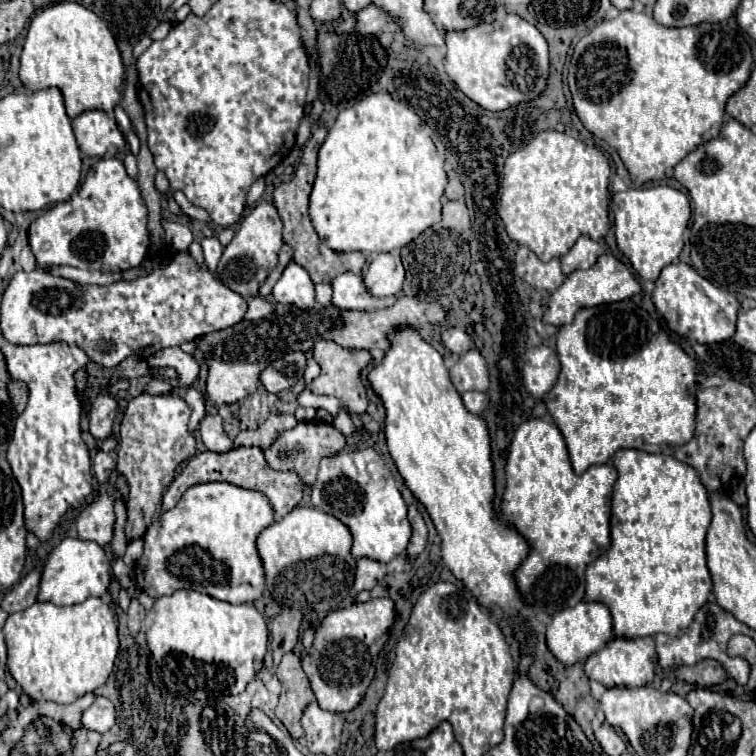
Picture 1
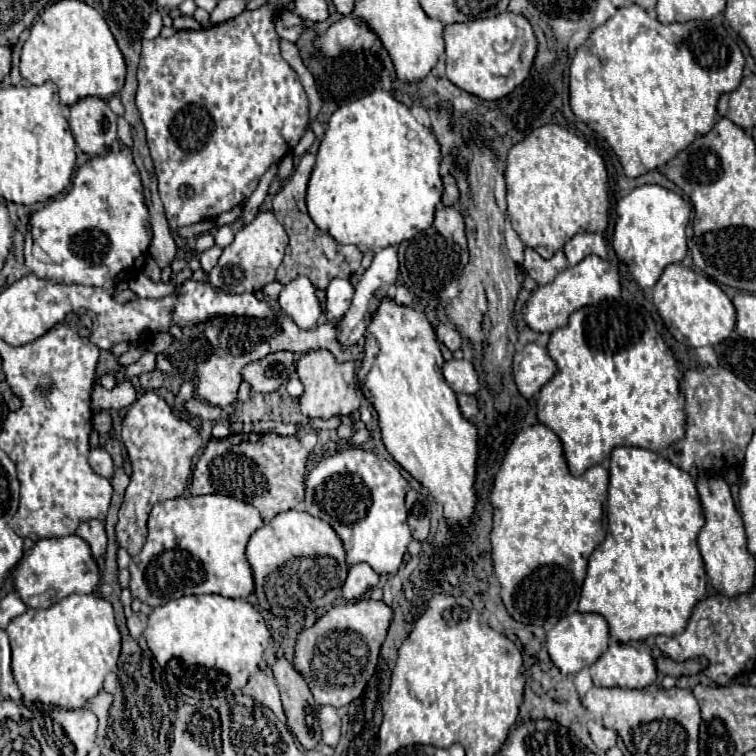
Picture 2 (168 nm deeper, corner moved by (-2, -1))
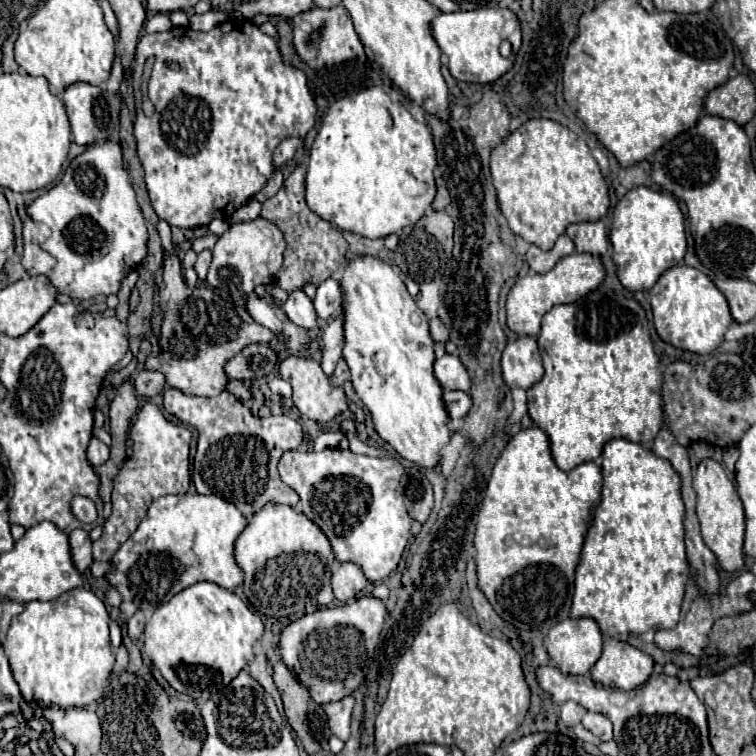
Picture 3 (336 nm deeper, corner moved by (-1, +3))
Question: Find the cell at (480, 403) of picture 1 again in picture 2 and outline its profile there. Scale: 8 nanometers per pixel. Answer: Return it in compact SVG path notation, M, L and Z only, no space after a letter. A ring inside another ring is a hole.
M457 395L457 399L459 399L461 413L463 413L467 419L473 419L473 417L479 413L479 401L475 399L475 395Z

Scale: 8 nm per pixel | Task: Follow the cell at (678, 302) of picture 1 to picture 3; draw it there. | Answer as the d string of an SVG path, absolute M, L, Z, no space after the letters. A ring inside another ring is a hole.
M674 265L648 293L654 313L654 327L662 341L698 355L712 353L724 341L724 333L732 323L728 301L702 271L688 265Z

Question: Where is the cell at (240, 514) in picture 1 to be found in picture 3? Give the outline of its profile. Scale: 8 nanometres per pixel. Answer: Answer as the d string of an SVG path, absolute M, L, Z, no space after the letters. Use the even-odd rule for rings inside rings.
M166 495L156 499L150 507L138 529L128 537L128 541L116 551L110 565L112 569L106 573L106 581L122 595L124 601L132 601L138 607L160 607L168 603L182 589L198 583L210 581L228 591L242 585L244 573L240 571L234 559L234 541L240 531L246 527L246 519L240 515L232 503L216 497L216 495Z

